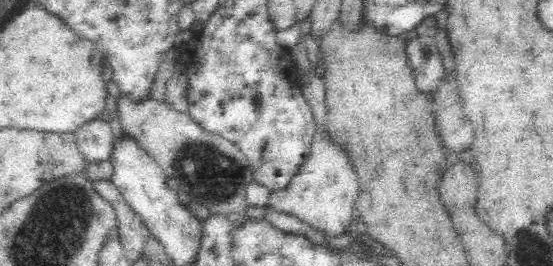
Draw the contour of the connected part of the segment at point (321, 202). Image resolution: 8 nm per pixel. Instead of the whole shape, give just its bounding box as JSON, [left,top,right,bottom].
[269,131,360,238]

